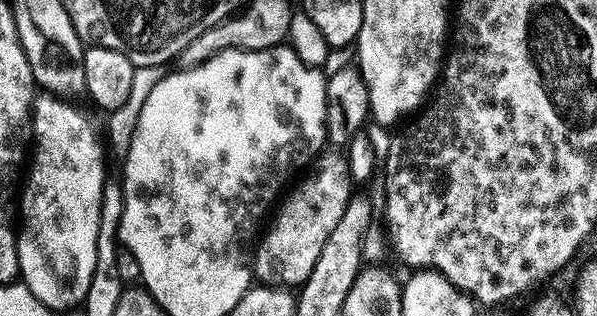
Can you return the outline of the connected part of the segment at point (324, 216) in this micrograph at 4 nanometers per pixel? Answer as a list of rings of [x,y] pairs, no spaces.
[[[341,155],[327,158],[306,181],[295,185],[288,190],[289,198],[287,193],[276,206],[255,250],[253,272],[258,282],[267,285],[297,287],[308,279],[323,243],[334,230],[335,223],[342,218],[343,211],[355,193],[346,158]]]

